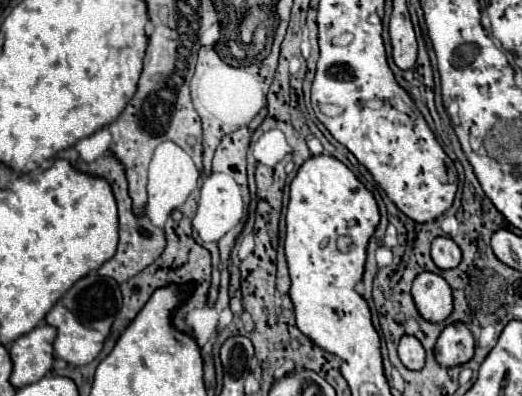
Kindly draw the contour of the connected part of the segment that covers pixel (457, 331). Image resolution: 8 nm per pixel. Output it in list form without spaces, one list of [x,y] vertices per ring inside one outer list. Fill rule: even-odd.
[[[453,323],[443,329],[435,343],[437,363],[441,367],[459,367],[473,359],[475,339],[465,323]]]

